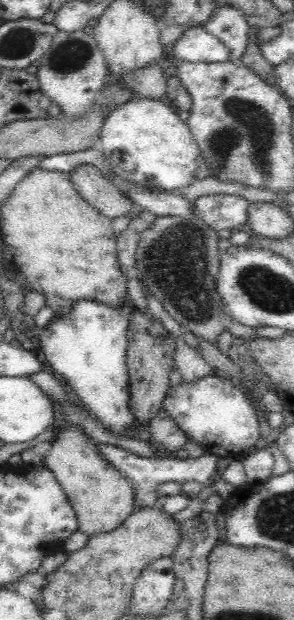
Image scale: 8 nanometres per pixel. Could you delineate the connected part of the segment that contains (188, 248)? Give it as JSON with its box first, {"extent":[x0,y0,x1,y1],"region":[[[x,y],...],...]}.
{"extent":[134,215,255,347],"region":[[[195,215],[157,217],[149,228],[143,230],[134,256],[140,280],[145,281],[151,292],[161,301],[165,312],[175,319],[183,330],[193,332],[199,339],[215,347],[219,335],[224,331],[230,332],[233,337],[255,338],[253,327],[235,322],[224,311],[224,304],[216,285],[216,278],[220,271],[219,240],[218,234]]]}

